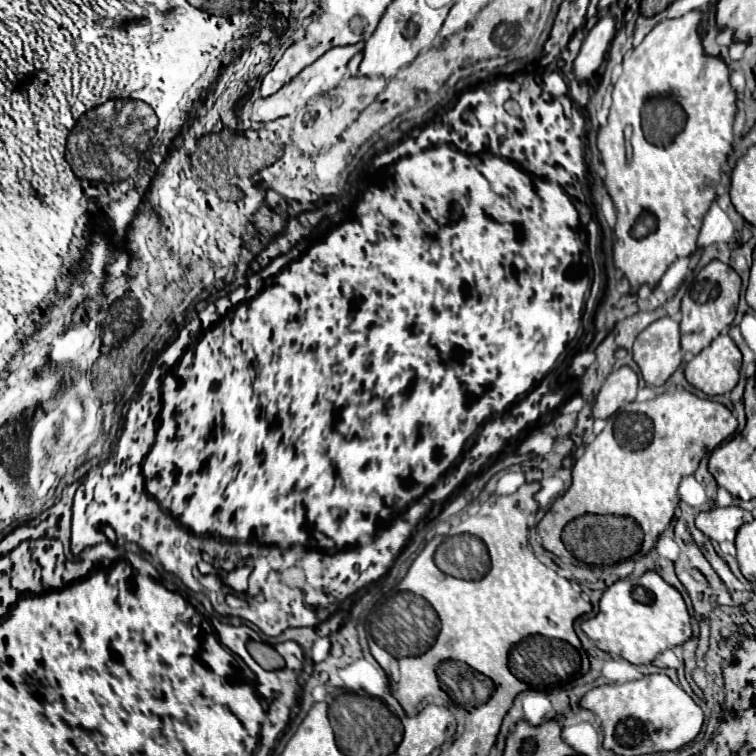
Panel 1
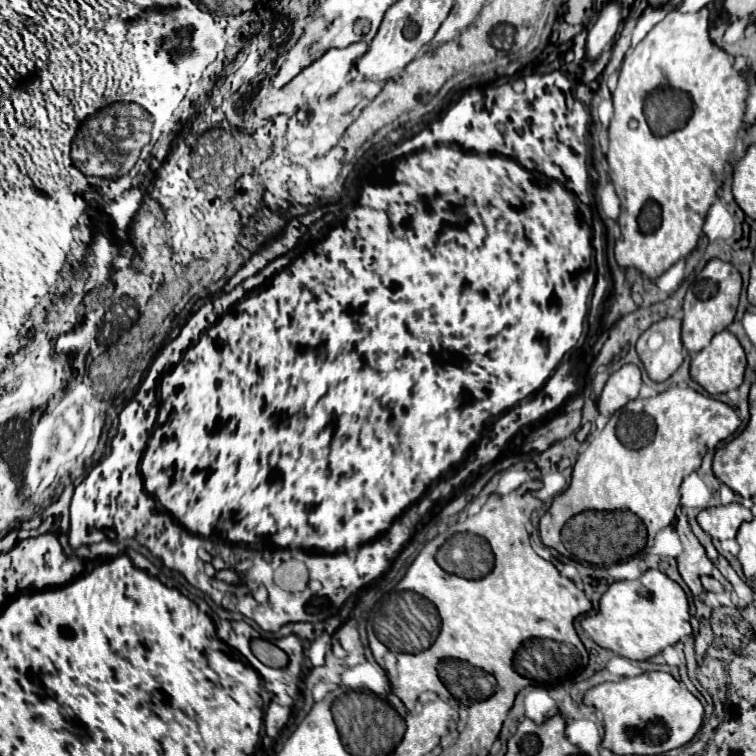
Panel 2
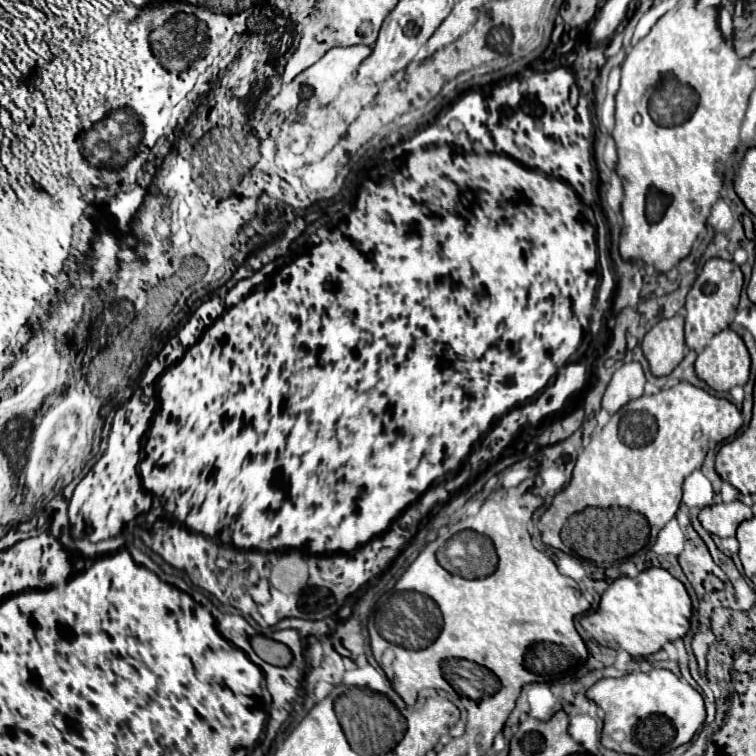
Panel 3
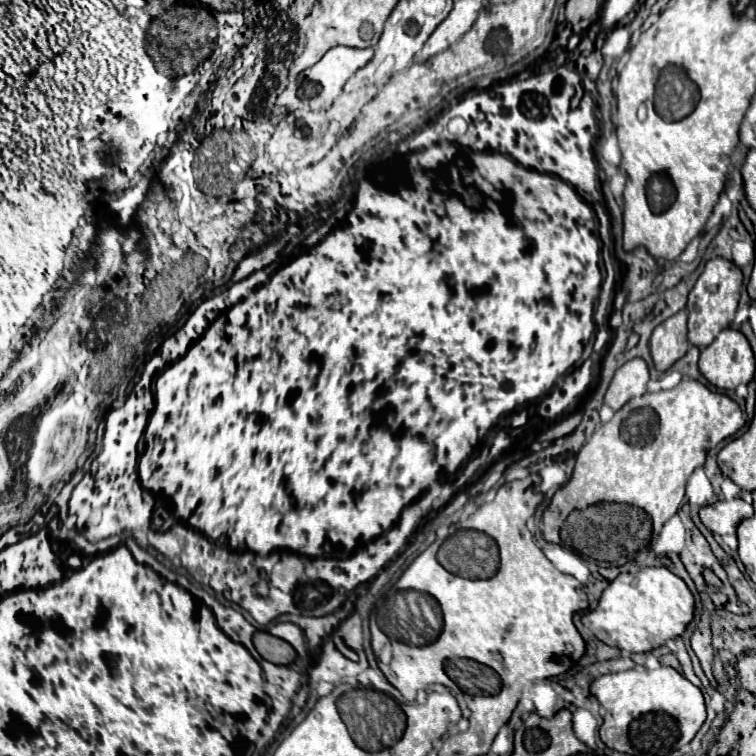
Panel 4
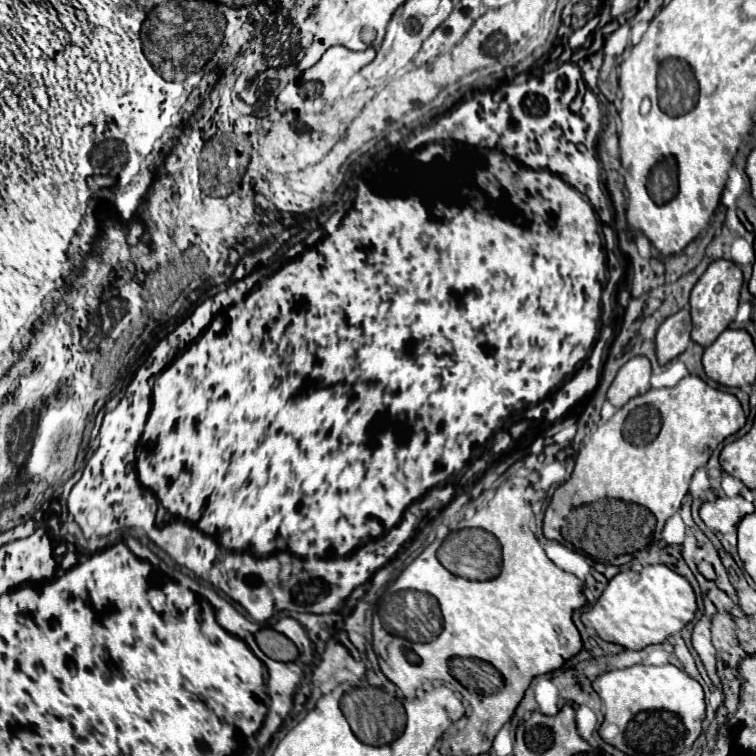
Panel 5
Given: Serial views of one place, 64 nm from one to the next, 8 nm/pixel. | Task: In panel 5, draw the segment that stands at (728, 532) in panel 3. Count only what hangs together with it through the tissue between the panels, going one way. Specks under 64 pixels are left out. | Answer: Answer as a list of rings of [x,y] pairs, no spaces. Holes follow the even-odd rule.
[[[724,496],[712,502],[704,502],[700,508],[700,518],[714,532],[726,534],[726,532],[736,532],[738,522],[752,510],[754,510],[754,504],[744,500],[742,496],[734,496],[734,498]]]

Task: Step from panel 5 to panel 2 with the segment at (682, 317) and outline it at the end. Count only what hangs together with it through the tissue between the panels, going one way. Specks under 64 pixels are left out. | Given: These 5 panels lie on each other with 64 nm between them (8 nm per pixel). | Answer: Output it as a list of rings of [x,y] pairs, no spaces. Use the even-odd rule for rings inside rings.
[[[664,318],[652,324],[636,344],[638,356],[654,382],[664,382],[670,378],[684,360],[680,326],[680,318]]]

